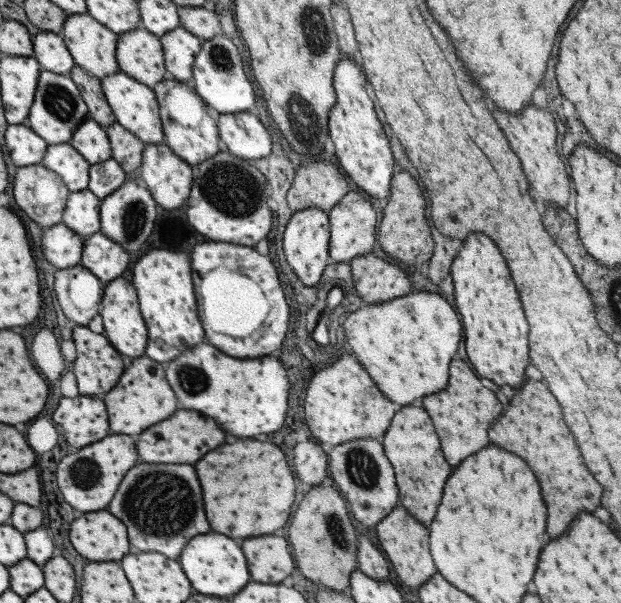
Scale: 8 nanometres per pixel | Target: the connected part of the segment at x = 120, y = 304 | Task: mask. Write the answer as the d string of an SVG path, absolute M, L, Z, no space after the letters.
M119 277L104 283L103 295L98 314L102 319L102 333L113 343L115 351L127 357L141 357L145 351L147 331L139 315L139 305L135 288L127 280Z

